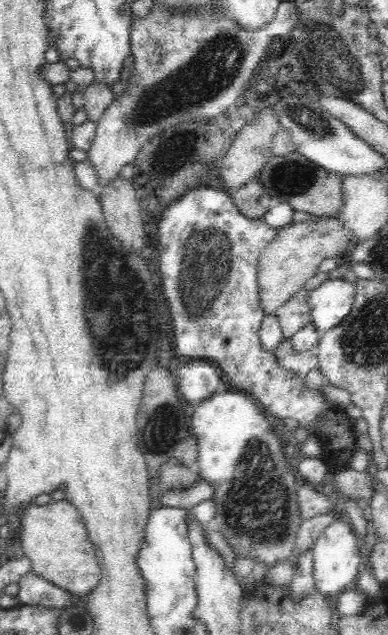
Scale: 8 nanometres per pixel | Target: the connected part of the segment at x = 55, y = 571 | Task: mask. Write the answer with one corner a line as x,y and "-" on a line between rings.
52,501
48,505
28,507
20,519
22,551
32,561
32,571
56,587
74,593
78,601
86,599
96,585
100,585
102,569
96,557
96,547
88,535
88,529
80,517
80,511
64,501

